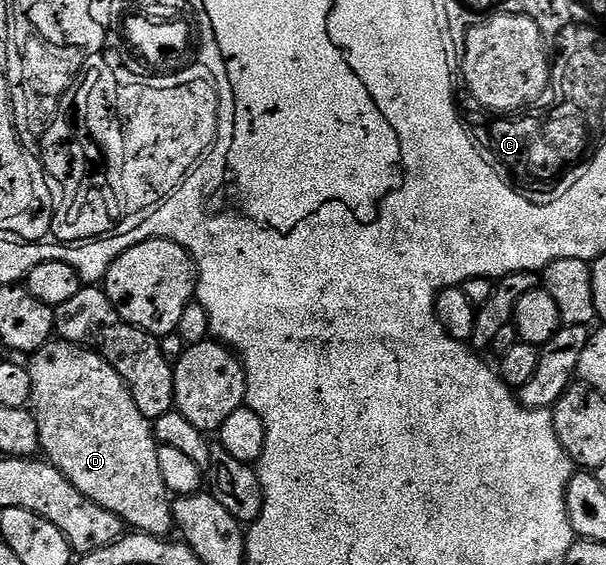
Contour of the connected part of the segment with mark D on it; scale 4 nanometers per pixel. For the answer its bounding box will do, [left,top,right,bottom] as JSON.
[28,342,176,537]

